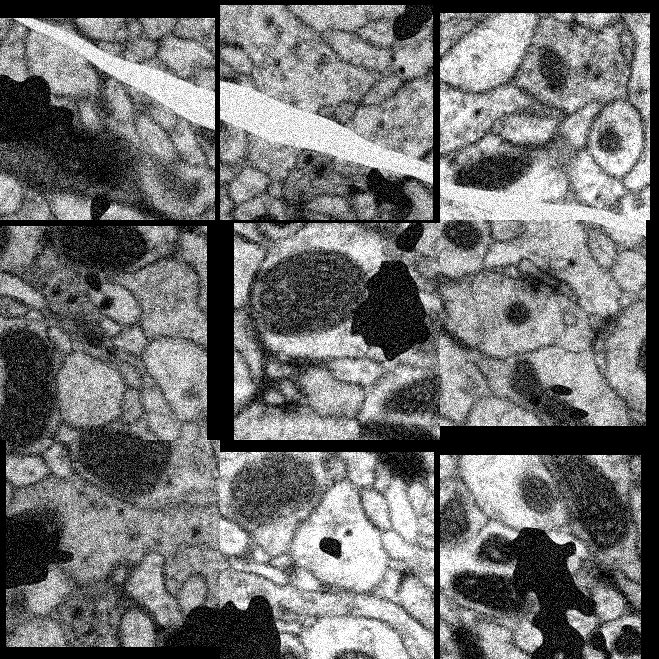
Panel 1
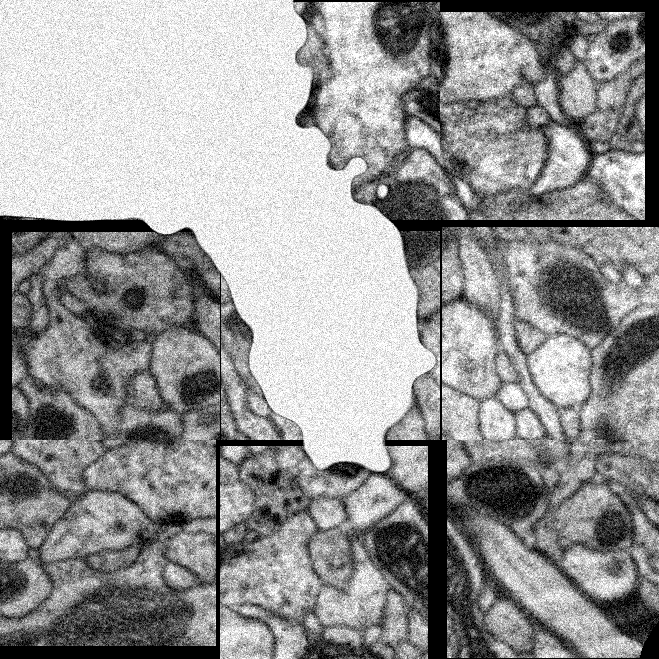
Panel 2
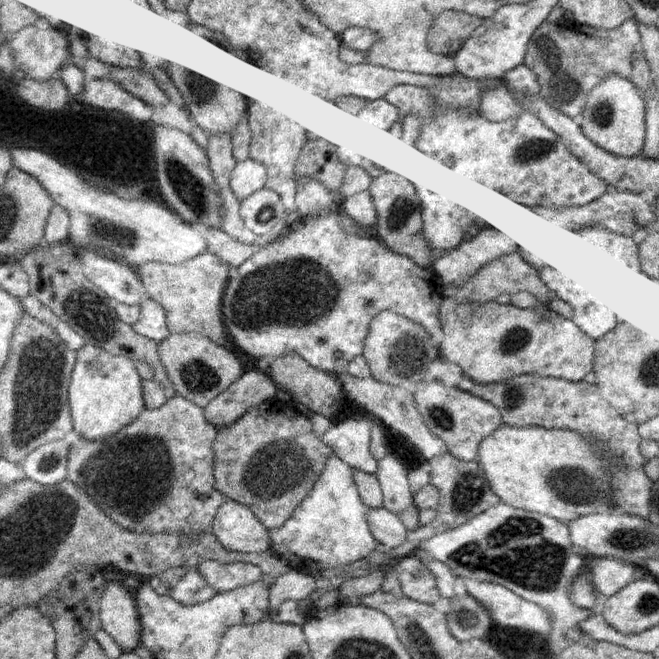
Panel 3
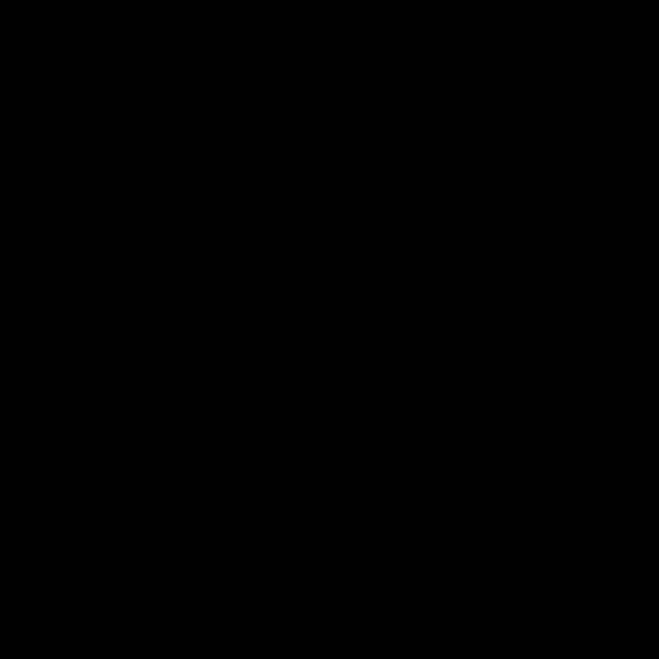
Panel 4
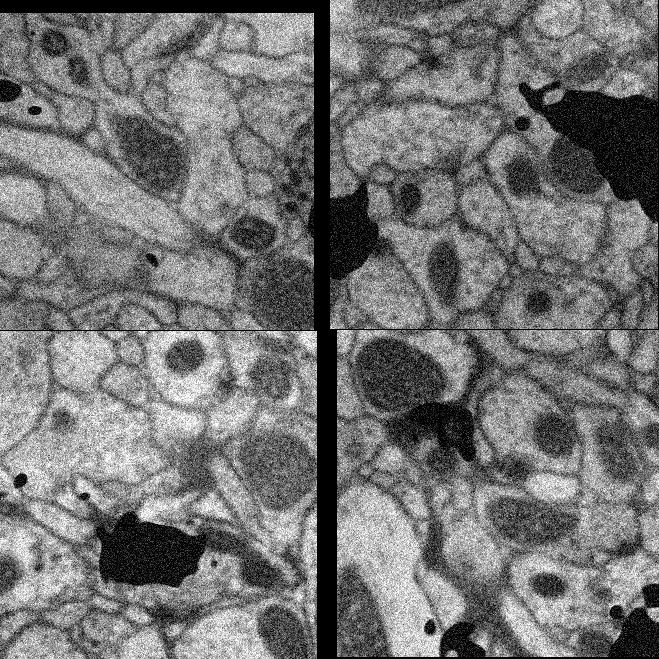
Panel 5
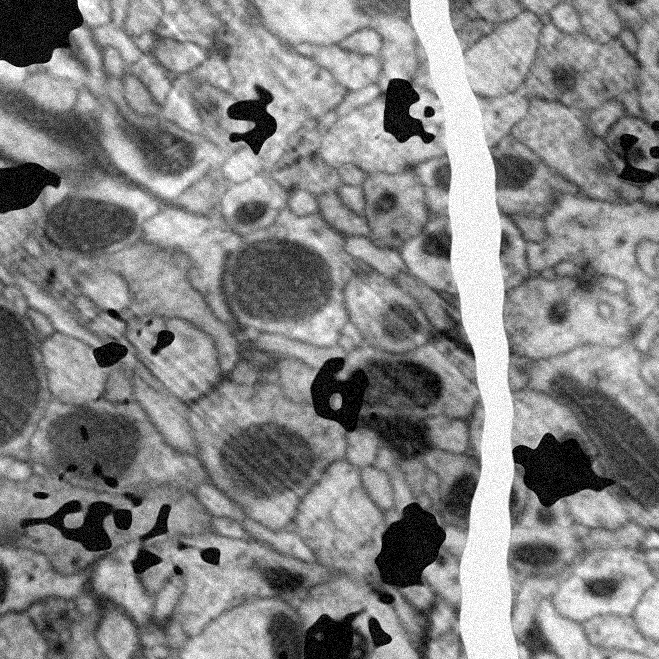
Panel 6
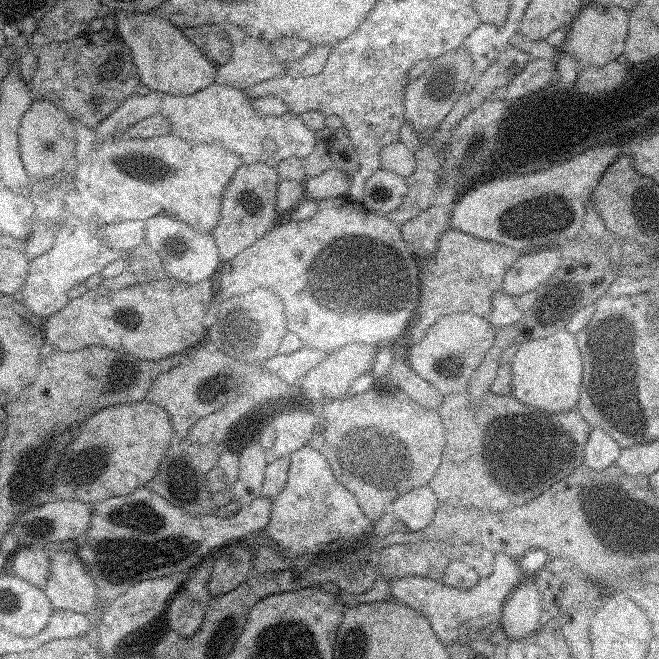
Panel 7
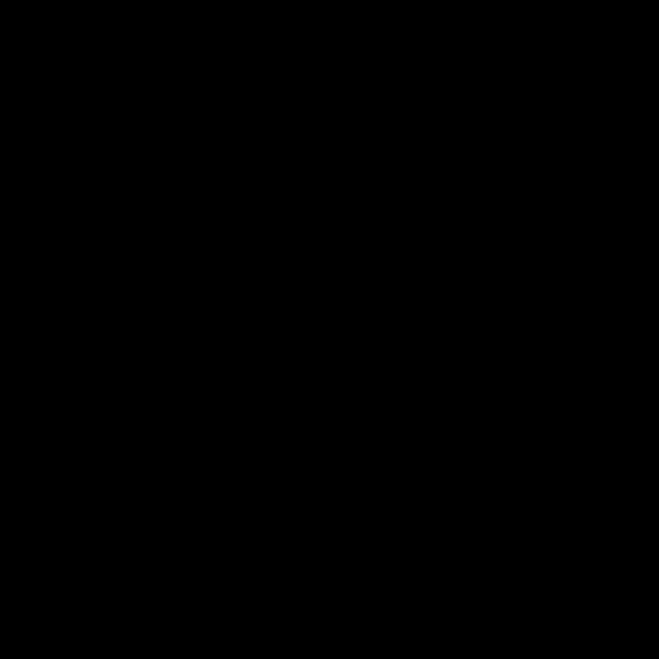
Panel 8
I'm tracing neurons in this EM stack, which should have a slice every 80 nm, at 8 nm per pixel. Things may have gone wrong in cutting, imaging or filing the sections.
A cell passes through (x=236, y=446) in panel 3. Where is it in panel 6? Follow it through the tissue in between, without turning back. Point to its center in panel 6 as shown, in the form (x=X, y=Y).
(x=259, y=451)

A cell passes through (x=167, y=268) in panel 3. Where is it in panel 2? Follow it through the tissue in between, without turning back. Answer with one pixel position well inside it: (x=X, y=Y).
(x=449, y=412)

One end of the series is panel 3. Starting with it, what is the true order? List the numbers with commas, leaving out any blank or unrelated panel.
3, 7, 1, 6, 2, 5

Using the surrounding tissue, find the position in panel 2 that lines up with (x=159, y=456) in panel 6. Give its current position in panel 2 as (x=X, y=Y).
(x=506, y=260)

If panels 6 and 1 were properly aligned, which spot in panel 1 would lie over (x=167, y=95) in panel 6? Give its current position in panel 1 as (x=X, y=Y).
(x=173, y=125)

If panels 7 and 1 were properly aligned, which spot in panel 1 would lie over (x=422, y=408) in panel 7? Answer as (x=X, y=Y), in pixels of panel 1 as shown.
(x=243, y=431)

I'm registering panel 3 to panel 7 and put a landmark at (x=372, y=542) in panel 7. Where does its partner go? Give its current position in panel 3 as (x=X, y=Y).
(x=277, y=559)

